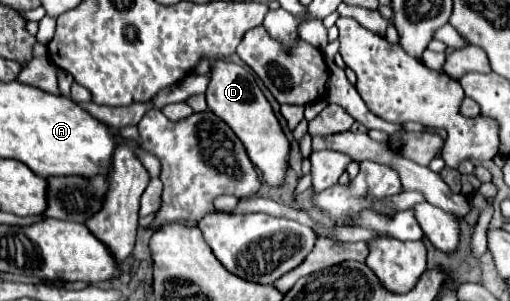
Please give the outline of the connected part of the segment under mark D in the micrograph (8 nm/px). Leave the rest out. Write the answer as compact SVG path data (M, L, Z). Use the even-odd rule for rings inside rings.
M216 61L210 85L206 89L206 101L208 109L212 109L222 121L230 125L230 129L238 135L238 139L244 143L246 153L252 161L252 165L262 173L262 179L270 187L282 187L284 177L290 169L290 141L286 133L282 131L272 105L260 91L256 77L250 69L230 63L230 61Z

